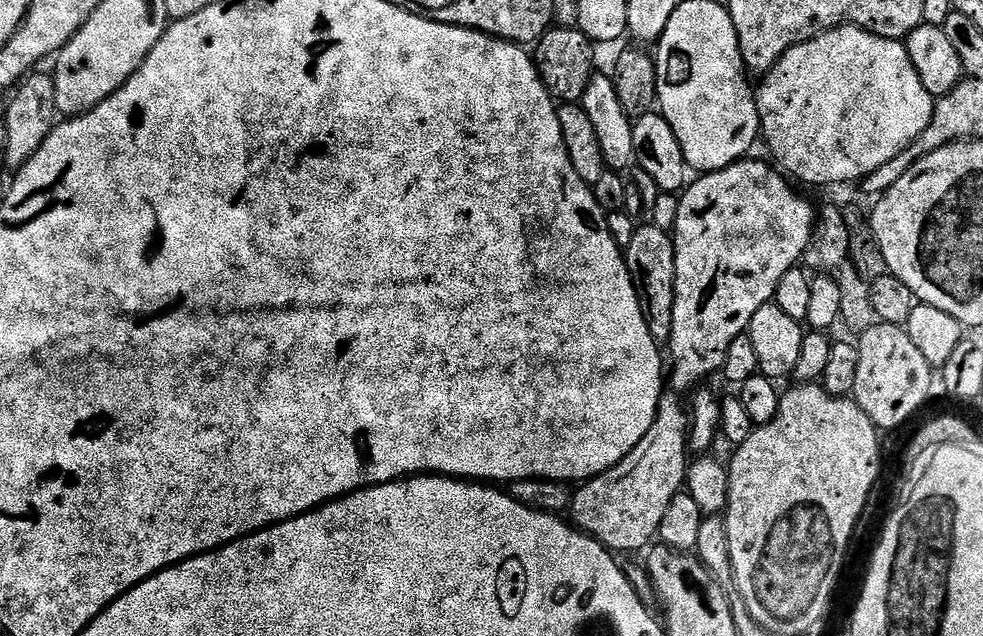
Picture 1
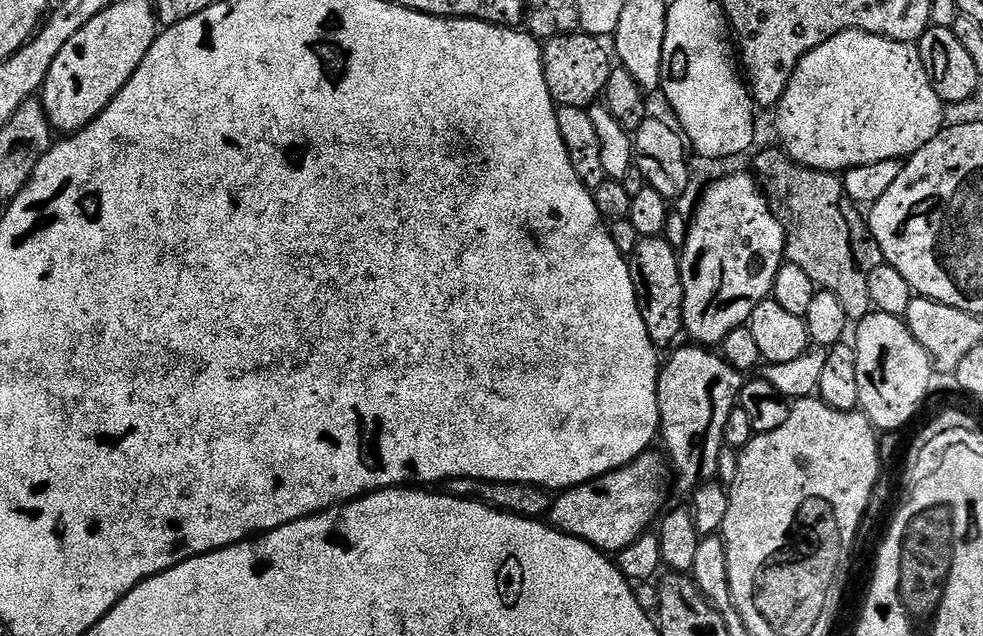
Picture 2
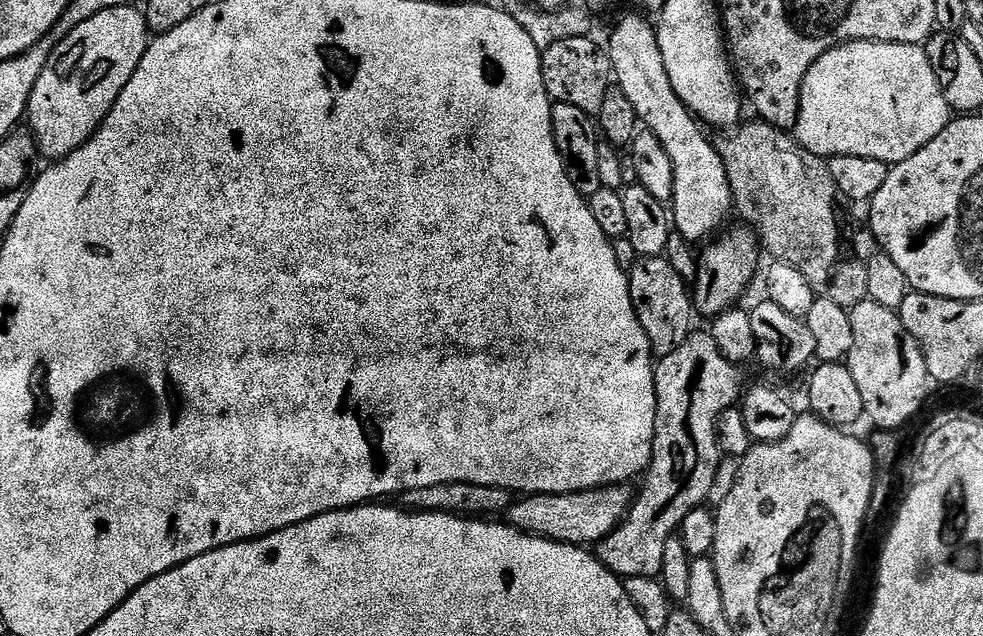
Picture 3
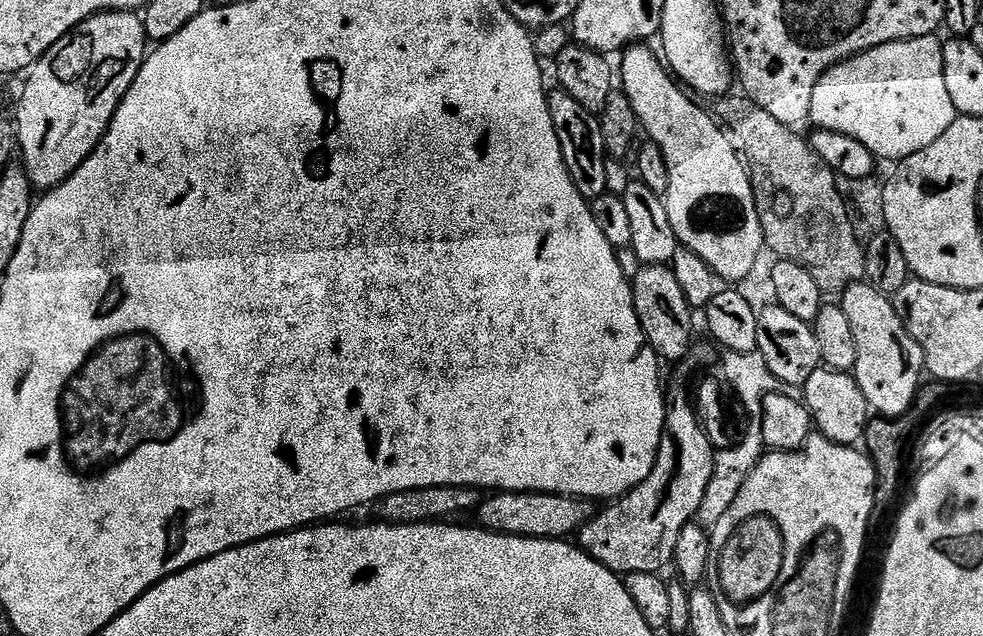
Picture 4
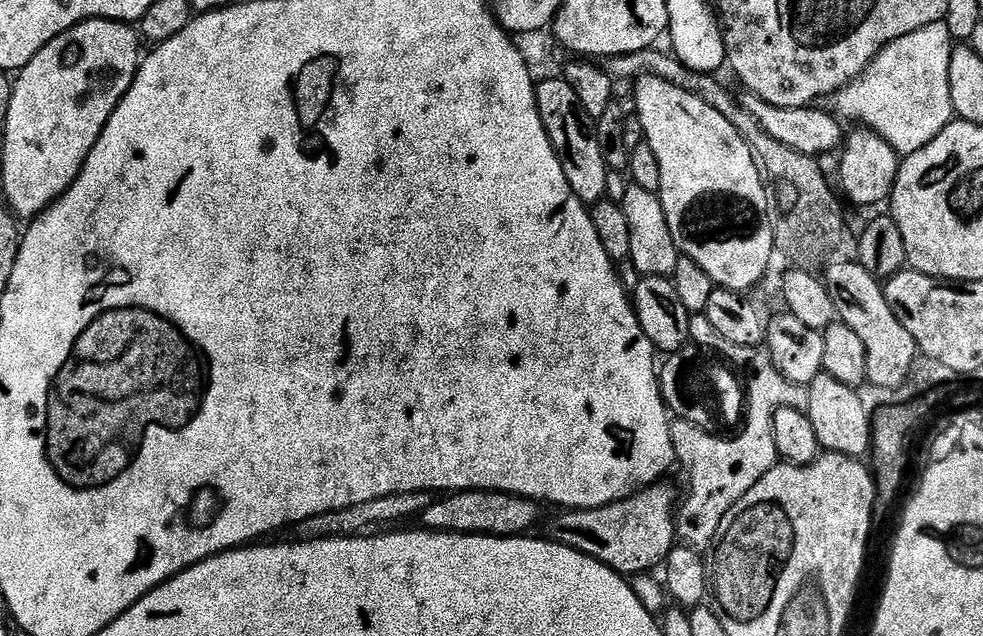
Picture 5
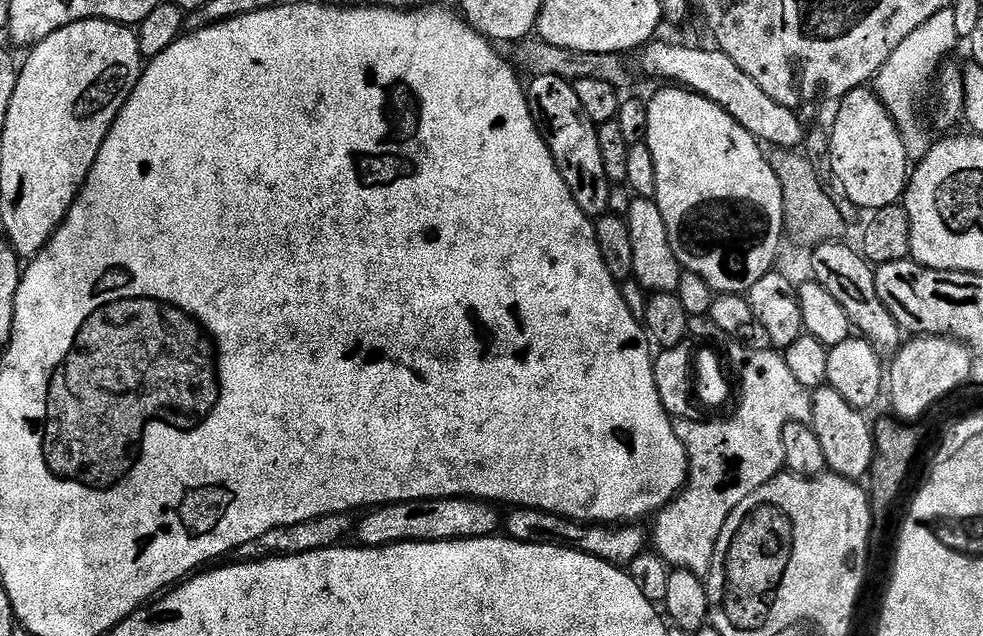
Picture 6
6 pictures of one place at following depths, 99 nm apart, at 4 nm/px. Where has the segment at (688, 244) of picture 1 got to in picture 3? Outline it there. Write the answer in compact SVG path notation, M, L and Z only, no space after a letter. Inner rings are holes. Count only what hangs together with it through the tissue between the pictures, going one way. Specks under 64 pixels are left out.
M741 227L733 232L725 231L717 235L707 245L709 248L704 253L699 253L694 281L694 308L699 315L701 312L707 318L715 318L727 308L737 307L741 303L740 295L747 290L748 283L756 276L756 263L760 260L762 248L758 243L757 233L751 227ZM627 483L605 484L603 488L591 488L585 492L567 492L566 494L528 494L517 499L506 513L507 523L520 532L529 532L531 536L545 536L547 540L561 540L563 544L592 546L608 536L628 515L632 507L634 492Z

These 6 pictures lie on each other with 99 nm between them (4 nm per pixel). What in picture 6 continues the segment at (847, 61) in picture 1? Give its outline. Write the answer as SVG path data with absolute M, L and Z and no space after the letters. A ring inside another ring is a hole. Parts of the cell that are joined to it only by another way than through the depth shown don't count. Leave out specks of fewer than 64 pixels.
M952 7L943 8L930 22L918 26L906 42L890 54L890 58L882 66L882 70L875 78L874 91L878 99L886 106L886 110L894 118L898 130L902 134L902 142L906 146L909 161L918 162L926 158L932 149L933 137L928 137L924 124L920 121L920 95L928 88L928 83L933 83L942 65L945 63L947 52L956 48L956 43L961 39L954 23L954 10Z

